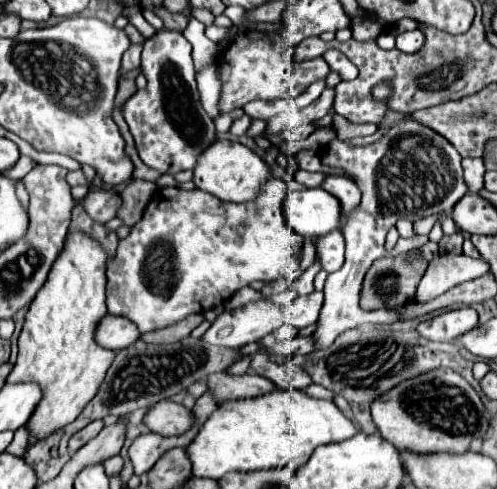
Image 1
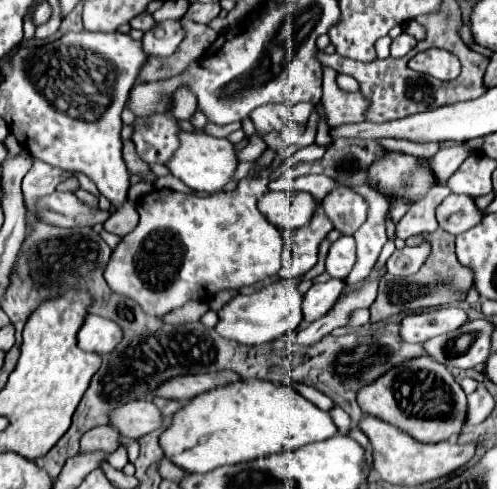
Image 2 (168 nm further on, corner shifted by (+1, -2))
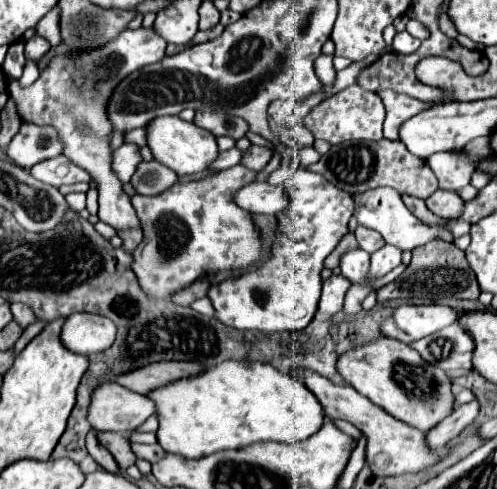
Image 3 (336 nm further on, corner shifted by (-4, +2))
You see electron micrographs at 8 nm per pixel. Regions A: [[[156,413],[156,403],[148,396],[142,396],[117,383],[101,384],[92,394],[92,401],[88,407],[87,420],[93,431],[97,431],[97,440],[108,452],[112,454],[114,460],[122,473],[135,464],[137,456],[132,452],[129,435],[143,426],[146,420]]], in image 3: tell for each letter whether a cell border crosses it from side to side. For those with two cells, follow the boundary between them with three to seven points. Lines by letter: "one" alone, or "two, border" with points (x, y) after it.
A: two, border (97, 431), (119, 431), (128, 435)

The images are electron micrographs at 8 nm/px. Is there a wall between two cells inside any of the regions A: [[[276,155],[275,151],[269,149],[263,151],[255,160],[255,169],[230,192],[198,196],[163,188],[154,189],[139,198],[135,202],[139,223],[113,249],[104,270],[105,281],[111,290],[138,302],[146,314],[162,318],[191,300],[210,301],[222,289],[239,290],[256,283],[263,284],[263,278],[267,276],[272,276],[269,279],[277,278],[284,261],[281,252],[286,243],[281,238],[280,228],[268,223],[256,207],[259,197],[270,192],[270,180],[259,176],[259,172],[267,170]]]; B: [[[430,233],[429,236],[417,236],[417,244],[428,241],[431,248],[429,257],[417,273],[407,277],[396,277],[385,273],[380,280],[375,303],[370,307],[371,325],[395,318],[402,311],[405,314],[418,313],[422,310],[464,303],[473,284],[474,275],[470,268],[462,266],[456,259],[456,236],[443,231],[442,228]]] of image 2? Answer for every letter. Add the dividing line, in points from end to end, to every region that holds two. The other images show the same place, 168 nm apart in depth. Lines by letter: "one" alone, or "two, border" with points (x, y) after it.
A: one
B: one

